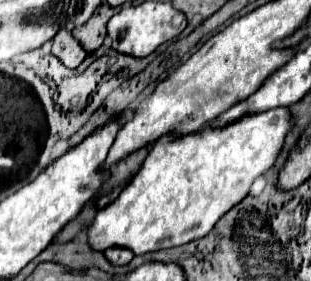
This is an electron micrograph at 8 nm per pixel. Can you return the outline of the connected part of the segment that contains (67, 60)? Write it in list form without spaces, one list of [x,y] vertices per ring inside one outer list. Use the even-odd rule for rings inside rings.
[[[66,30],[58,32],[58,36],[54,36],[54,46],[52,46],[52,54],[66,66],[66,68],[78,68],[82,64],[82,60],[88,56],[88,52],[80,46],[80,42]]]

